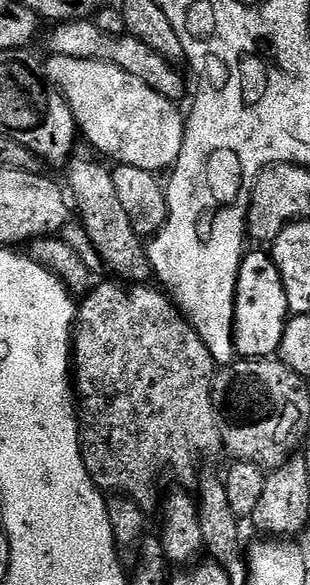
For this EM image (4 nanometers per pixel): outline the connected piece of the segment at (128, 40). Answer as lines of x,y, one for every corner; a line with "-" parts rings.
60,21
48,35
48,47
56,57
78,57
79,59
101,59
107,63
118,65
126,73
138,77
146,85
150,85
160,95
177,97
184,91
184,79
175,71
173,64
154,49
148,47
138,37
129,33
111,36
96,27
92,21

